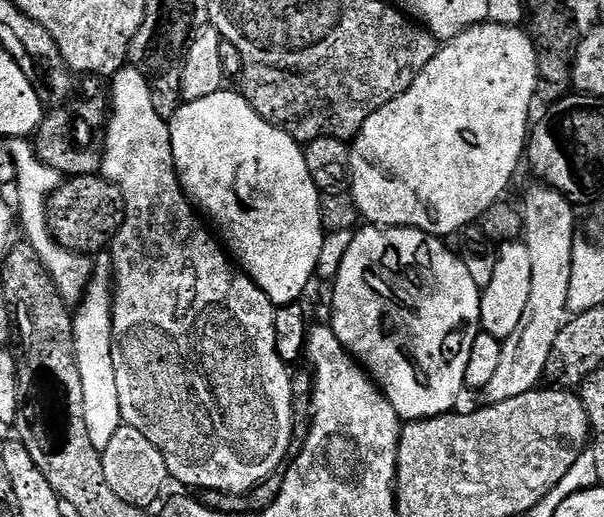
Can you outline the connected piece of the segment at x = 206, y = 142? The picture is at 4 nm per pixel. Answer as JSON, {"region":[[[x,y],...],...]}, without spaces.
{"region":[[[220,90],[209,94],[209,98],[183,102],[169,121],[179,182],[188,197],[204,213],[207,211],[211,215],[210,223],[217,232],[219,227],[218,235],[226,251],[238,261],[252,282],[268,295],[274,305],[293,304],[303,300],[307,283],[317,276],[325,235],[319,205],[321,189],[309,174],[300,141],[265,122],[265,118],[251,109],[250,102],[238,91],[227,91]]]}

